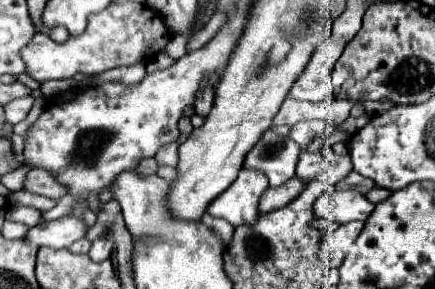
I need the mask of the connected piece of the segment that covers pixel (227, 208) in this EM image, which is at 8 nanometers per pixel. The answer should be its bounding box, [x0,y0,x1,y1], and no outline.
[208,168,268,228]

